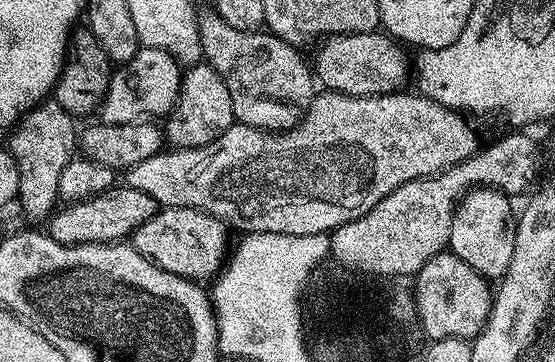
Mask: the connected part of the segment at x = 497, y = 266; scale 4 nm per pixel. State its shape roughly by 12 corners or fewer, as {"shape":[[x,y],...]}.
{"shape":[[497,188],[471,189],[449,250],[488,281],[513,262],[516,209]]}

